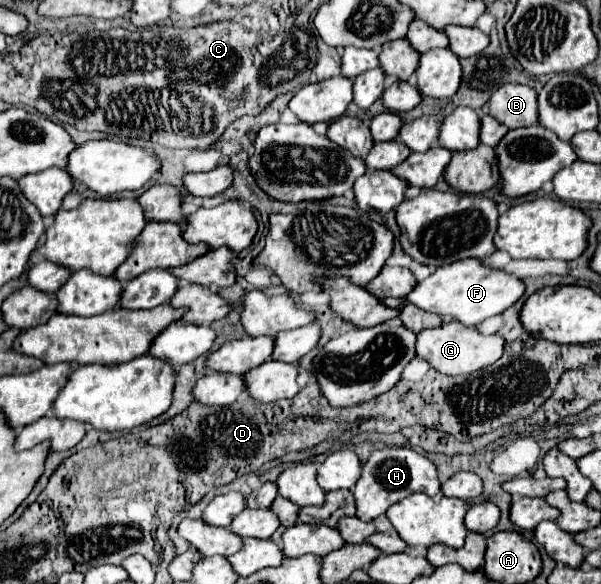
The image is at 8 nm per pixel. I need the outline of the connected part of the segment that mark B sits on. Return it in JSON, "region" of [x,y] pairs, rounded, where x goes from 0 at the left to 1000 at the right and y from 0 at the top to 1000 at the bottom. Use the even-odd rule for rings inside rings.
{"region":[[[839,146],[802,183],[805,197],[819,197],[845,221],[895,211],[895,159],[879,146]]]}

